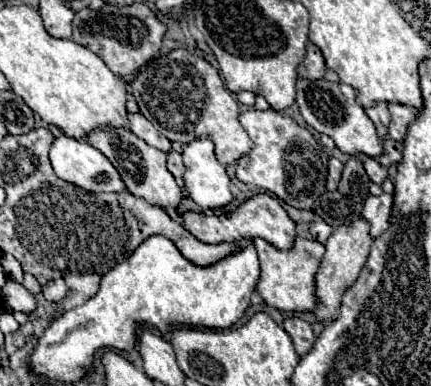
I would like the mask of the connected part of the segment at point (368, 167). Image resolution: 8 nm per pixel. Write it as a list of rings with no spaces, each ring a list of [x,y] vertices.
[[[355,154],[355,156],[361,160],[367,176],[369,176],[373,182],[381,184],[381,182],[385,180],[385,176],[387,176],[387,166],[381,166],[377,160],[373,160],[373,158],[367,156],[367,154]]]

